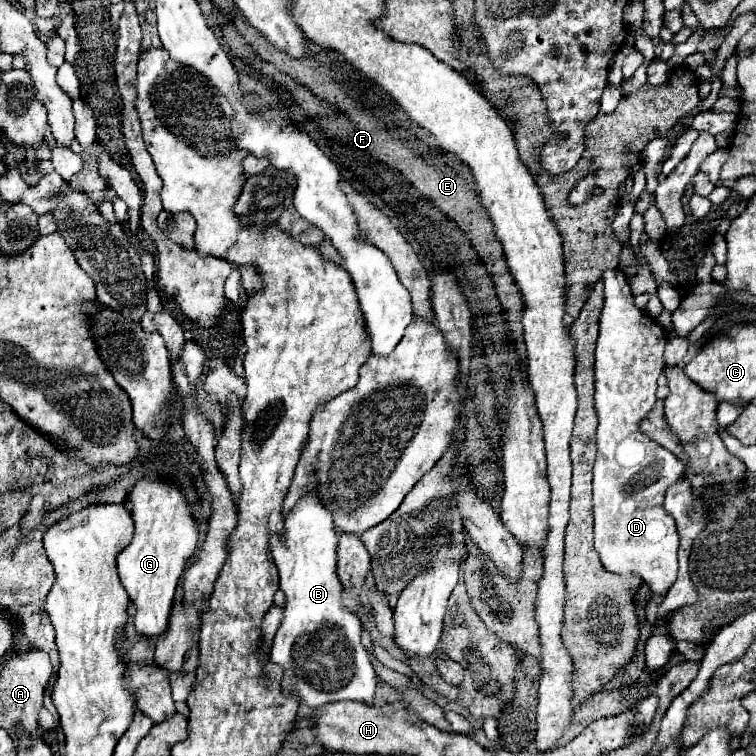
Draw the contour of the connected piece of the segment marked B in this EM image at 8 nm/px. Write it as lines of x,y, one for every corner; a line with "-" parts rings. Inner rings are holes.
308,486
304,496
298,500
294,510
284,520
284,540
280,534
270,536
270,548
274,562
280,572
280,590
284,592
284,616
272,642
270,660
284,666
284,694
300,696
300,704
320,708
328,704
328,698
350,698
366,704
374,702
376,672
370,664
368,652
360,644
362,622
360,618
342,604
342,584
336,574
336,546
338,534
334,532
332,514
324,508
316,494
316,486

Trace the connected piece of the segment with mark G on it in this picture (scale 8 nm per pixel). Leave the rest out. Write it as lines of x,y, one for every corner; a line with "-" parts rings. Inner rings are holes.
148,474
134,486
130,492
130,508
136,532
132,542
118,554
118,572
124,590
136,606
134,628
144,636
156,638
166,632
178,580
196,550
198,522
192,518
184,494
154,474

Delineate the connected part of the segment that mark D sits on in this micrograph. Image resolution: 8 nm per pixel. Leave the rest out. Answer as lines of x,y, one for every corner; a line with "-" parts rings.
606,270
602,274
602,280
604,280
604,308
602,308
602,316
600,316
600,336
598,336
598,344
596,344
596,366
594,366
594,372
596,372
596,394
594,394
594,400
596,400
596,412
598,412
598,432
596,432
596,442
598,442
598,454
596,454
596,462
594,462
594,546
596,546
596,552
600,554
600,560
602,560
602,566
608,570
608,572
614,572
614,574
636,574
640,576
652,592
656,594
666,594
672,584
676,582
676,574
678,574
678,530
676,530
676,524
674,520
670,518
670,514
664,510
662,502
664,502
664,492
668,490
670,484
678,482
682,472
684,472
684,464
666,448
662,448
660,444
656,444
654,440
650,440
646,434
640,432
640,422
646,418
646,414
652,410
654,402
656,402
656,378
662,374
662,370
666,368
664,364
664,346
668,342
668,332
656,324
644,310
638,310
634,306
634,296
632,296
632,290
630,290
630,282
628,278
622,274
622,270

